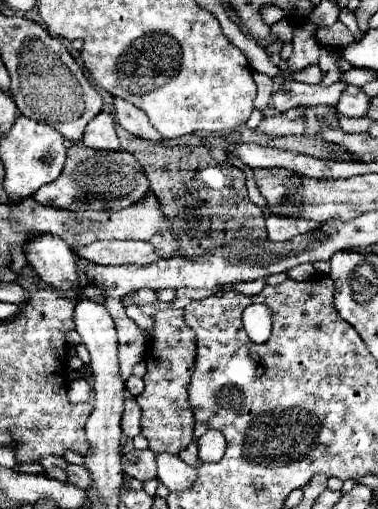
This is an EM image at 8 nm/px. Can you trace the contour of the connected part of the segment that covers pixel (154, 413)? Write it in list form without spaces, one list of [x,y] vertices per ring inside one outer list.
[[[163,309],[155,315],[155,339],[145,355],[147,375],[145,391],[137,397],[141,407],[141,433],[149,441],[153,453],[179,453],[193,441],[193,411],[187,399],[187,385],[195,367],[197,337],[185,323],[183,313]]]

